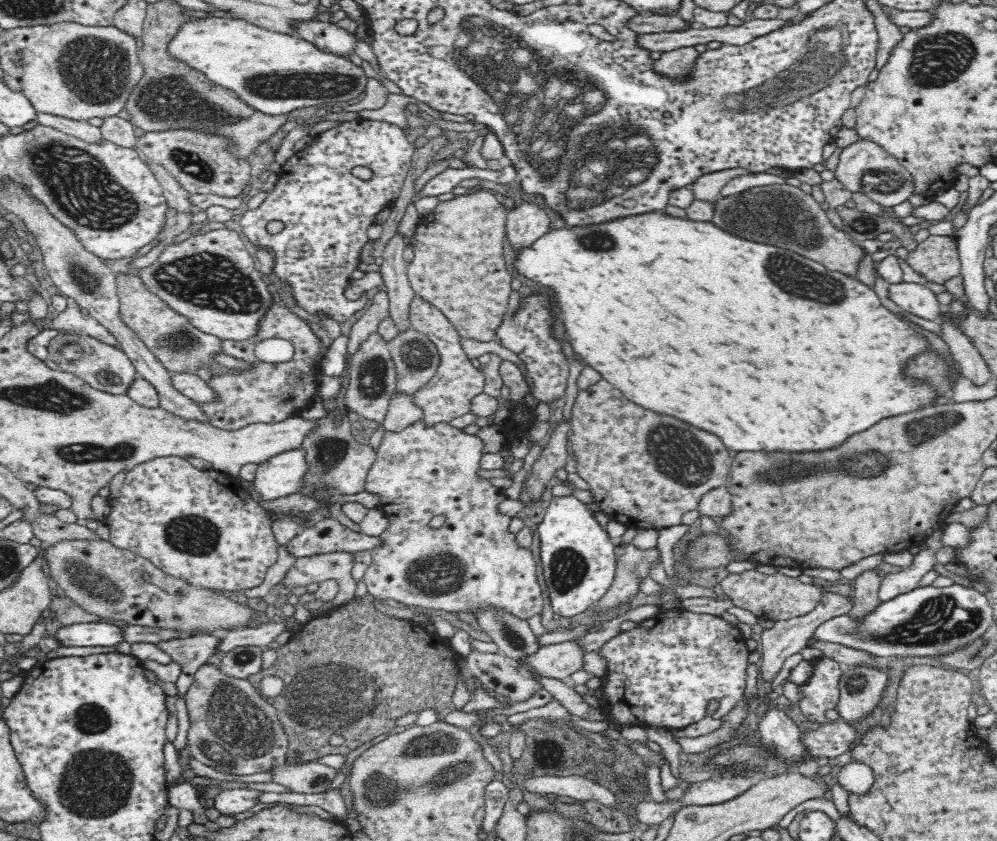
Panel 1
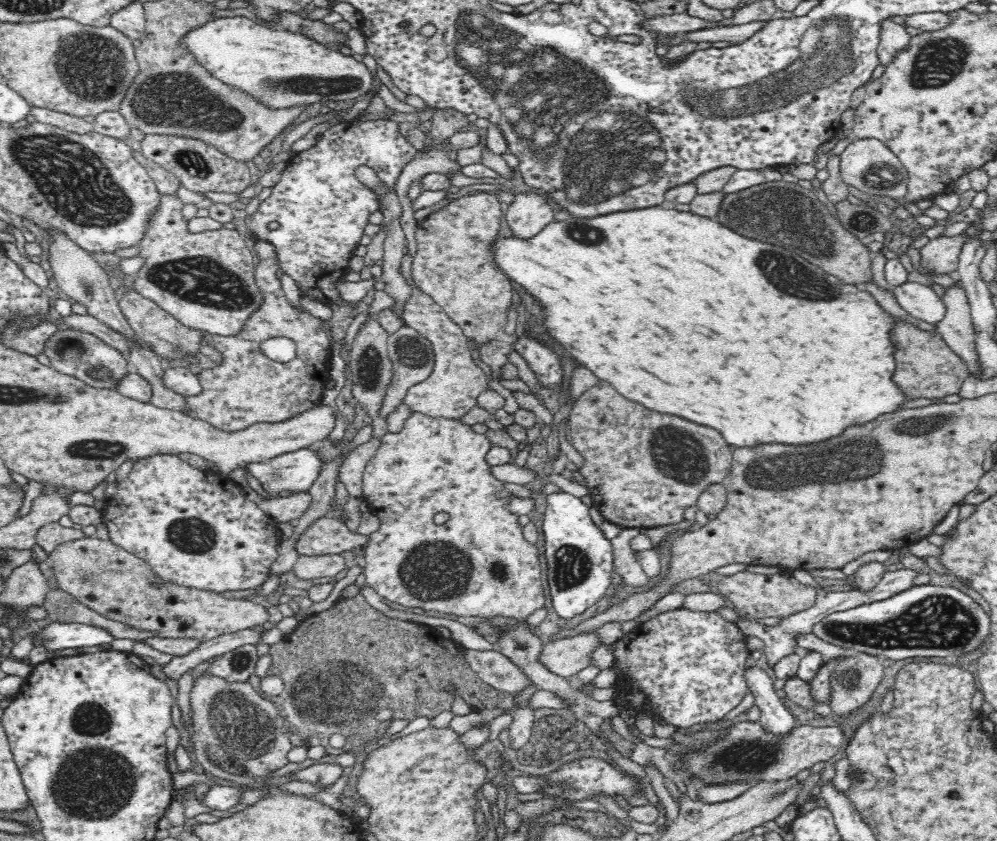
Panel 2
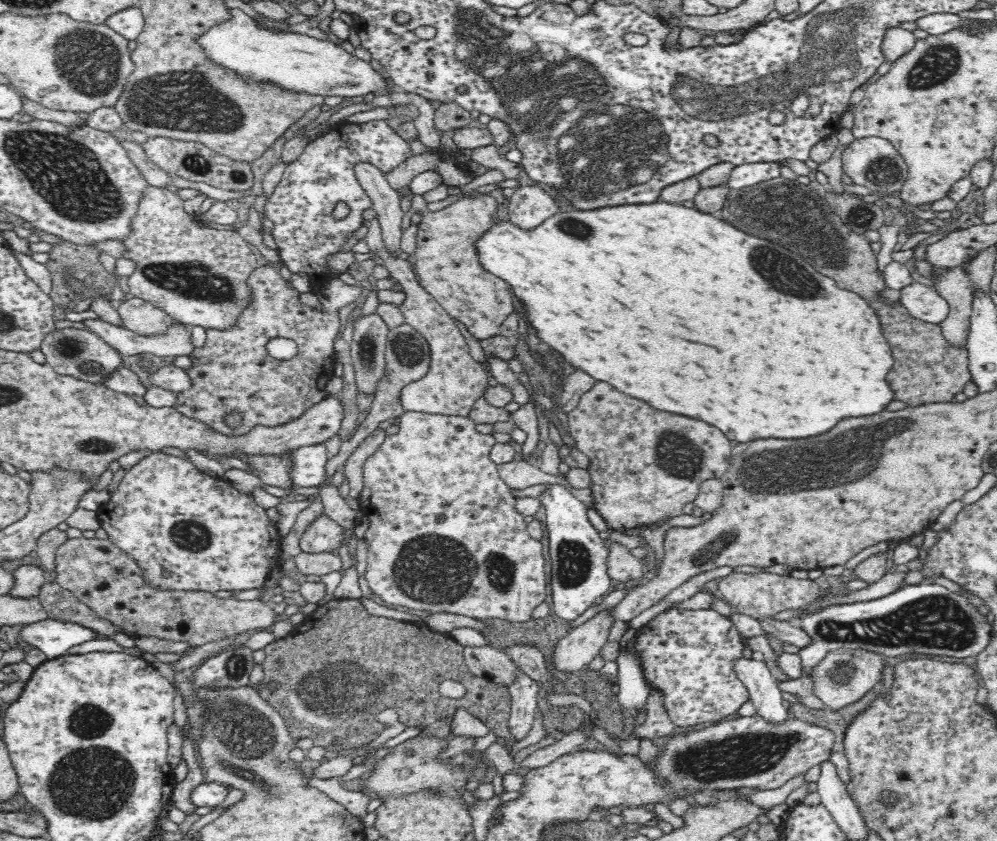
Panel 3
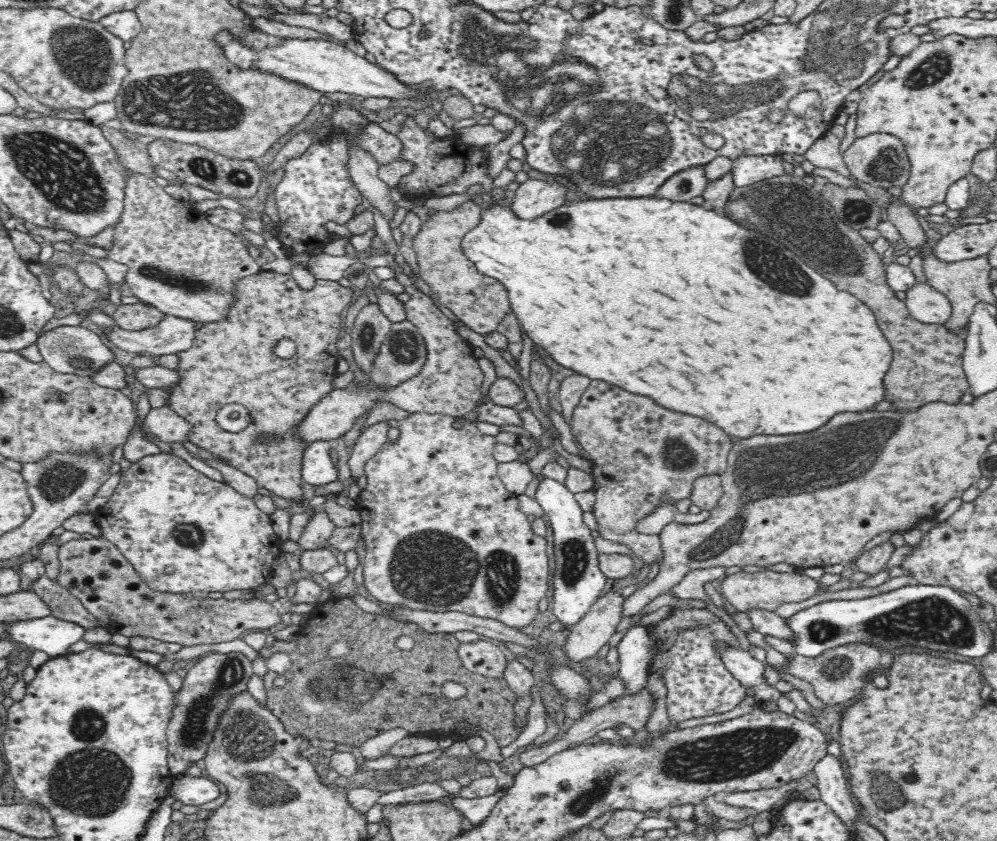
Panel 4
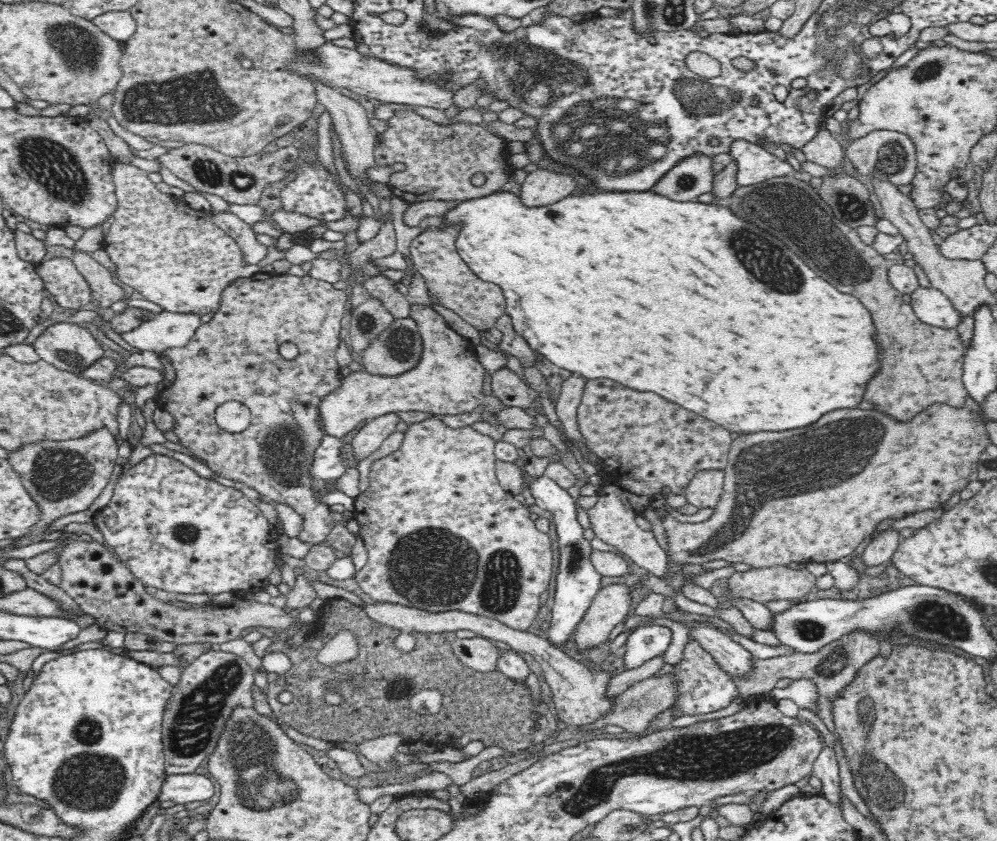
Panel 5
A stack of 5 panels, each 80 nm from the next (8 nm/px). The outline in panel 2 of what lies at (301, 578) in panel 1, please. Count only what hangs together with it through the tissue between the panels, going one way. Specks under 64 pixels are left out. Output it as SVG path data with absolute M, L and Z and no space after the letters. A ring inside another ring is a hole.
M339 554L300 555L294 565L294 572L298 578L324 578L325 576L340 577L346 571L344 558Z

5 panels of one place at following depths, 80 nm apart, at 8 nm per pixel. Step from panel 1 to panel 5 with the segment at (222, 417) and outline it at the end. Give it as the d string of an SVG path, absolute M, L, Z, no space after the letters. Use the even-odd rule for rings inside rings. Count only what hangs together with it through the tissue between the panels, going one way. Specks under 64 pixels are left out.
M256 272L246 278L239 278L232 281L220 294L220 306L214 312L212 319L209 322L202 323L199 330L193 335L193 338L187 342L185 346L173 347L162 355L174 367L175 378L173 384L169 388L158 391L156 403L158 408L166 410L172 414L172 431L178 438L178 444L190 451L198 461L210 468L211 471L218 477L232 479L234 482L246 484L249 488L253 488L258 494L264 497L271 503L282 503L289 506L293 514L298 514L302 517L302 530L299 532L300 540L304 542L312 542L312 544L326 543L328 533L335 527L334 517L331 515L330 509L322 497L329 493L325 483L314 481L312 475L312 464L314 464L314 454L319 447L320 441L326 435L319 420L319 409L324 398L331 394L334 390L340 388L342 380L340 380L339 365L336 362L336 350L340 346L340 330L342 324L342 316L344 316L344 302L346 302L346 294L343 291L336 290L332 283L316 280L308 275L302 277L293 276L290 274L276 275L272 273ZM291 342L297 348L300 354L294 360L286 360L280 355L280 346ZM237 401L242 402L250 411L251 420L248 428L242 432L226 432L218 426L215 419L215 412L218 406L224 402Z

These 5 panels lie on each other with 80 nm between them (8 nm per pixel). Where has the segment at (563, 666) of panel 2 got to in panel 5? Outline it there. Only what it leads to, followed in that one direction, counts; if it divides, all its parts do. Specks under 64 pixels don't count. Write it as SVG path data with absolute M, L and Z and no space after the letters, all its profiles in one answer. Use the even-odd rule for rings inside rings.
M611 583L596 592L591 606L573 632L572 639L577 650L598 646L610 636L618 622L623 622L632 606L632 590L629 587Z

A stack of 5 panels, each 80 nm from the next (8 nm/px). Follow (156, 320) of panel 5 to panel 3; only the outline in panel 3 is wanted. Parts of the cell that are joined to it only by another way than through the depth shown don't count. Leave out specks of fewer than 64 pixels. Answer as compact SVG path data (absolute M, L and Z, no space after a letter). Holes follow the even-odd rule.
M102 320L84 322L92 333L120 355L153 354L159 357L189 356L194 350L191 326L174 322L158 335L140 335Z

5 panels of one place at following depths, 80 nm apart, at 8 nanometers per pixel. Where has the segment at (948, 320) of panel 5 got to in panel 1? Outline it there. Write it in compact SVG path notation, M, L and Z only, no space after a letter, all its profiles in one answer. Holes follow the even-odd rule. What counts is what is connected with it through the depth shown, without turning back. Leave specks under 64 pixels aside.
M902 281L889 287L890 300L902 310L927 321L939 322L944 308L940 306L936 295L918 283Z

